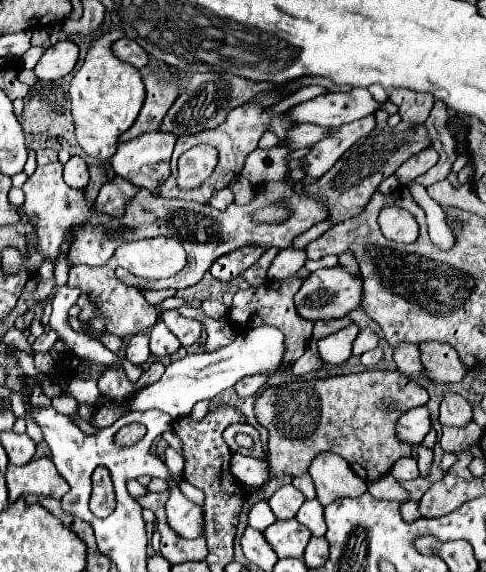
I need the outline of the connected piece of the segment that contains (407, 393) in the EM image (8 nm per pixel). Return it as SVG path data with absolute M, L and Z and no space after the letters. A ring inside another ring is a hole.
M363 371L355 375L339 375L327 379L311 379L311 381L293 381L283 383L279 387L265 387L259 397L255 397L255 417L269 431L267 453L263 459L245 457L241 453L231 455L231 473L235 479L247 487L261 487L273 477L299 477L307 473L311 459L321 451L331 451L341 455L349 467L365 481L373 483L389 473L393 463L401 457L411 457L411 445L397 441L395 423L397 419L419 405L425 405L429 399L427 391L417 385L411 377L399 371Z

